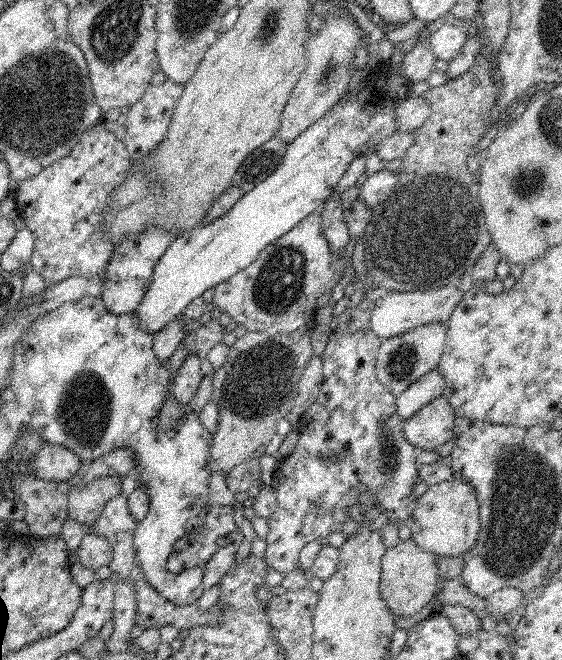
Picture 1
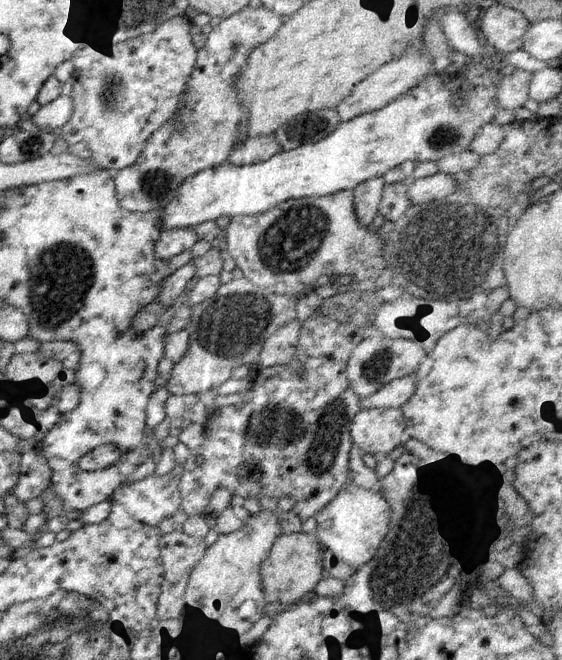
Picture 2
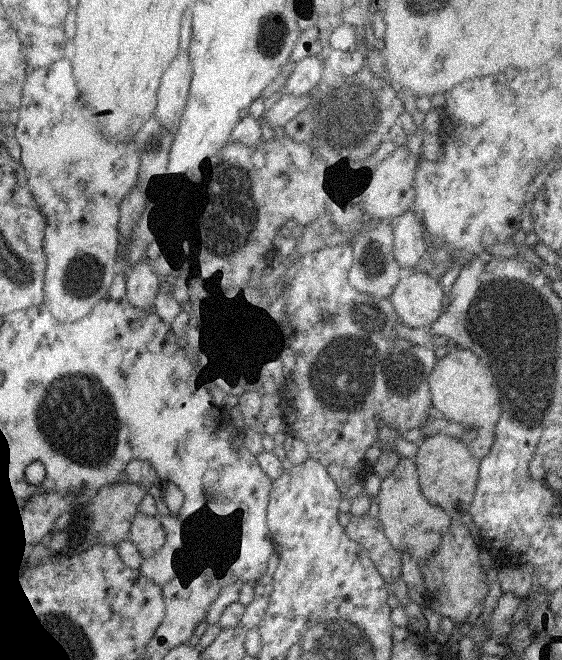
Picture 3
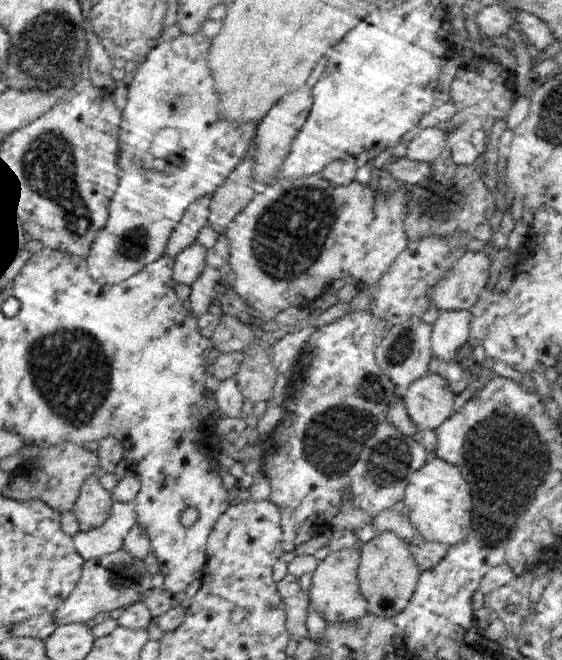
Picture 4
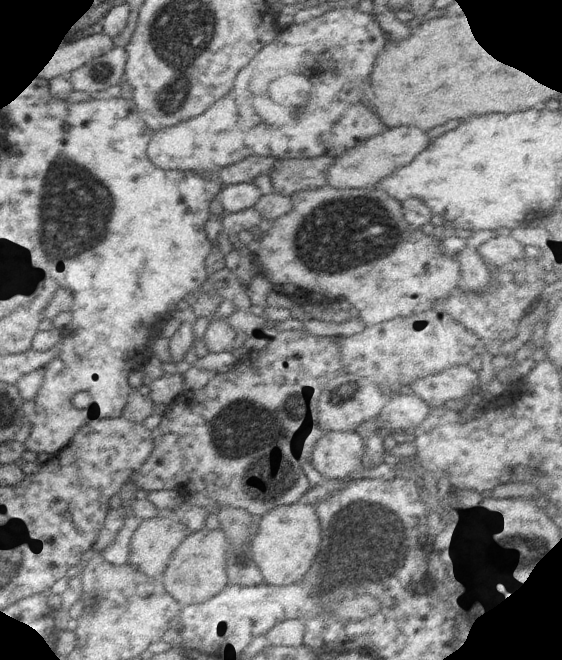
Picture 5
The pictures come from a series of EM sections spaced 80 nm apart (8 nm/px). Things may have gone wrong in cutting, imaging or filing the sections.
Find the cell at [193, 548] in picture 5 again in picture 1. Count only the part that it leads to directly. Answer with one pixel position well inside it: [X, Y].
[409, 576]

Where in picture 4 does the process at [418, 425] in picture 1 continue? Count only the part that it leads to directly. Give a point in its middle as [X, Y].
[430, 402]

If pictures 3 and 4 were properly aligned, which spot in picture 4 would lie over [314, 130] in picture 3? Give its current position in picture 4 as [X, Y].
[404, 201]

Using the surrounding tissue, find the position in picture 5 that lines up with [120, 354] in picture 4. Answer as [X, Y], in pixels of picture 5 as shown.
[124, 229]

